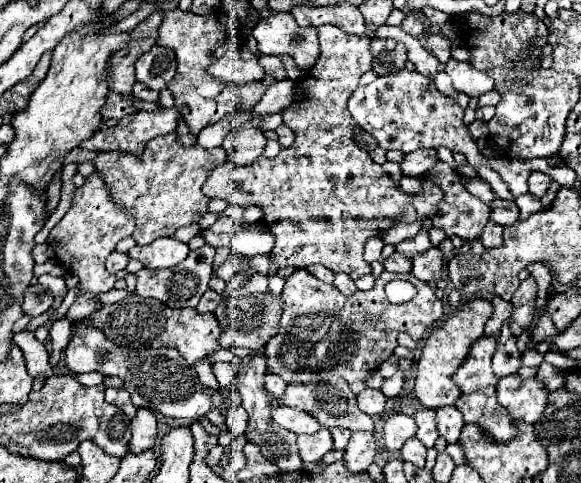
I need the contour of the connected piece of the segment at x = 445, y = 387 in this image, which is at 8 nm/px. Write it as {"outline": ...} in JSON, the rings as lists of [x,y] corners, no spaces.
{"outline":[[[487,300],[465,302],[457,308],[455,316],[451,316],[441,328],[435,328],[429,334],[421,350],[421,360],[417,362],[417,378],[415,378],[415,394],[425,408],[437,410],[443,406],[453,406],[457,402],[457,398],[461,396],[461,388],[453,382],[453,374],[469,356],[471,344],[483,336],[485,322],[491,318],[491,314],[493,314],[493,304]]]}

